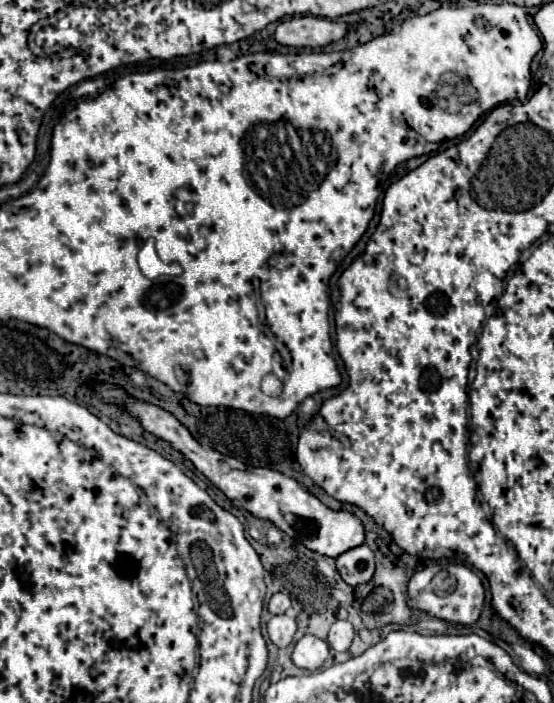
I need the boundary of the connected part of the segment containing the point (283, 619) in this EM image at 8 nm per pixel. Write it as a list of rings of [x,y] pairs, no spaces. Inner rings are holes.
[[[292,614],[272,616],[268,622],[268,638],[278,646],[286,648],[296,634],[296,618]]]

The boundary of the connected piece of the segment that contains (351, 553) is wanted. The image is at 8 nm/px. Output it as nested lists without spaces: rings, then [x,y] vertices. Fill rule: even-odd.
[[[366,544],[350,548],[336,558],[336,568],[346,584],[366,584],[374,574],[374,552]]]

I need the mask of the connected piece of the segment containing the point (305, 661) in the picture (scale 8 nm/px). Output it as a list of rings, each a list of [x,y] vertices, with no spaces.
[[[306,634],[302,636],[296,646],[294,646],[294,652],[292,652],[292,662],[298,666],[298,668],[306,668],[306,670],[318,670],[326,658],[328,658],[328,644],[312,634]]]

